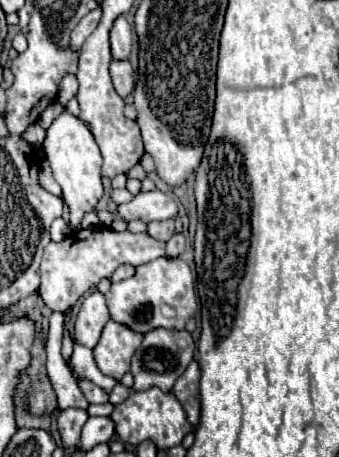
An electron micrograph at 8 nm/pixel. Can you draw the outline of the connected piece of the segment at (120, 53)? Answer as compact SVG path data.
M120 16L110 32L110 44L112 44L112 58L114 60L128 60L130 58L130 46L132 46L132 30L124 16Z

